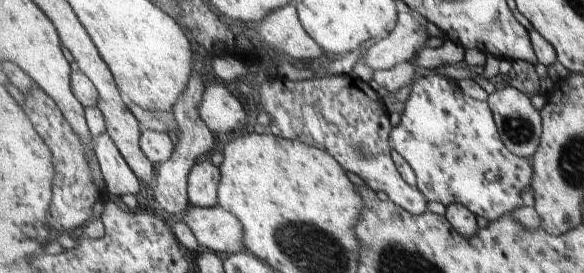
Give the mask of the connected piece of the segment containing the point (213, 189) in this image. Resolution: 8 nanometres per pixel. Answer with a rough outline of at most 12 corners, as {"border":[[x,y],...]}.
{"border":[[194,164],[189,200],[201,208],[219,204],[221,169]]}

